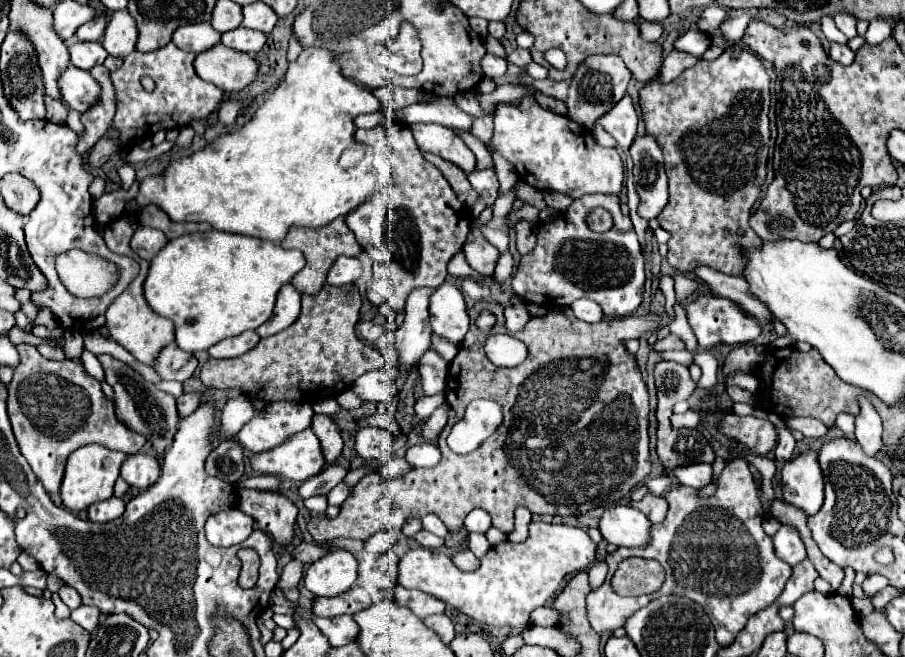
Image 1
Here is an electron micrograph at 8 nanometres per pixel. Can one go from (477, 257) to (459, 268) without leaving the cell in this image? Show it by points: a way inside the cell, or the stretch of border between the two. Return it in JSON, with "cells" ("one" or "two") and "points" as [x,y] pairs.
{"cells":"two","points":[[463,251],[466,260],[468,261],[468,264],[470,264],[470,266],[473,268],[473,271],[478,271],[481,275],[484,276],[493,276]]}

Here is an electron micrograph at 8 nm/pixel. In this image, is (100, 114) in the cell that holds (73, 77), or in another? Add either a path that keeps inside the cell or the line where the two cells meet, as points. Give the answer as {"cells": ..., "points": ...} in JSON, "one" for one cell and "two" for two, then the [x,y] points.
{"cells":"two","points":[[81,113],[86,113],[88,108],[93,107],[101,94],[100,85],[96,82],[95,78],[92,78],[89,71]]}

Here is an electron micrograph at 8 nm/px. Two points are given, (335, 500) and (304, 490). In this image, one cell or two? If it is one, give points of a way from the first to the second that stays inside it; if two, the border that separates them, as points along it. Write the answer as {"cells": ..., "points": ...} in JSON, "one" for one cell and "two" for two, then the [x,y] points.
{"cells":"two","points":[[326,496],[328,495],[328,492],[332,490],[332,488],[335,488],[338,484],[343,483]]}

